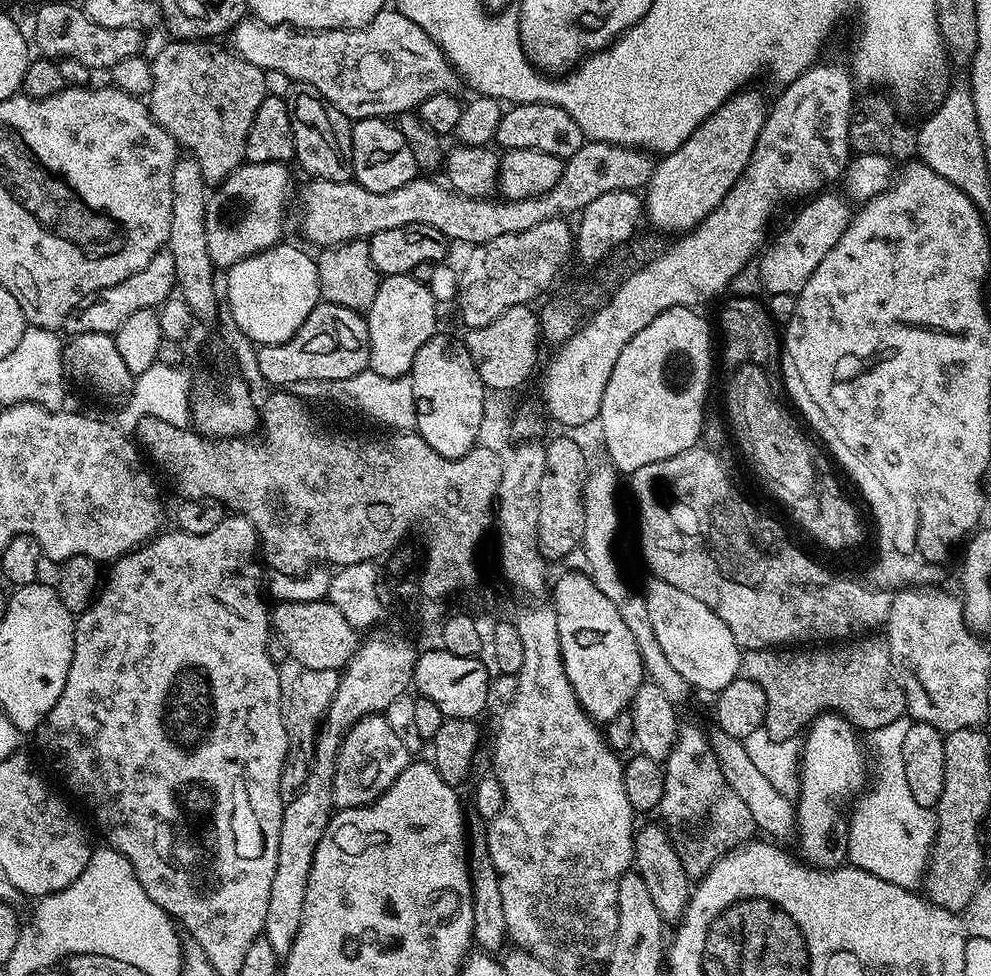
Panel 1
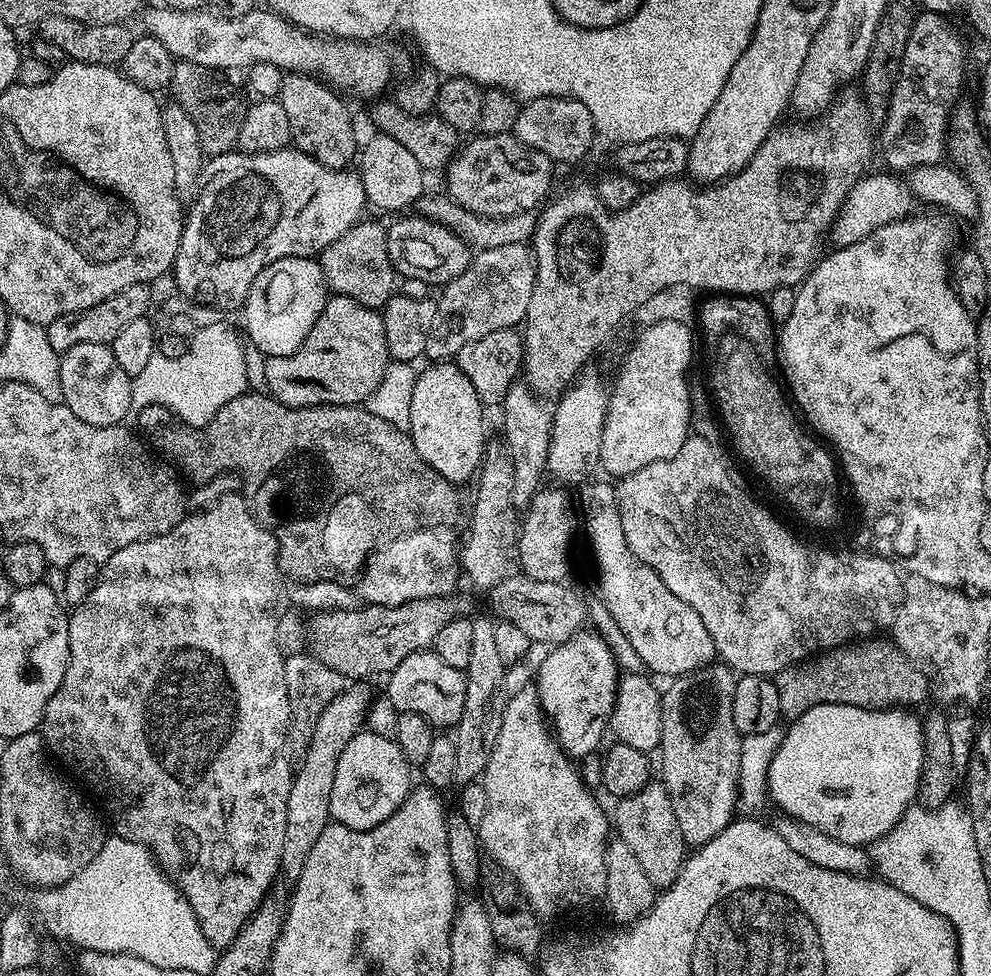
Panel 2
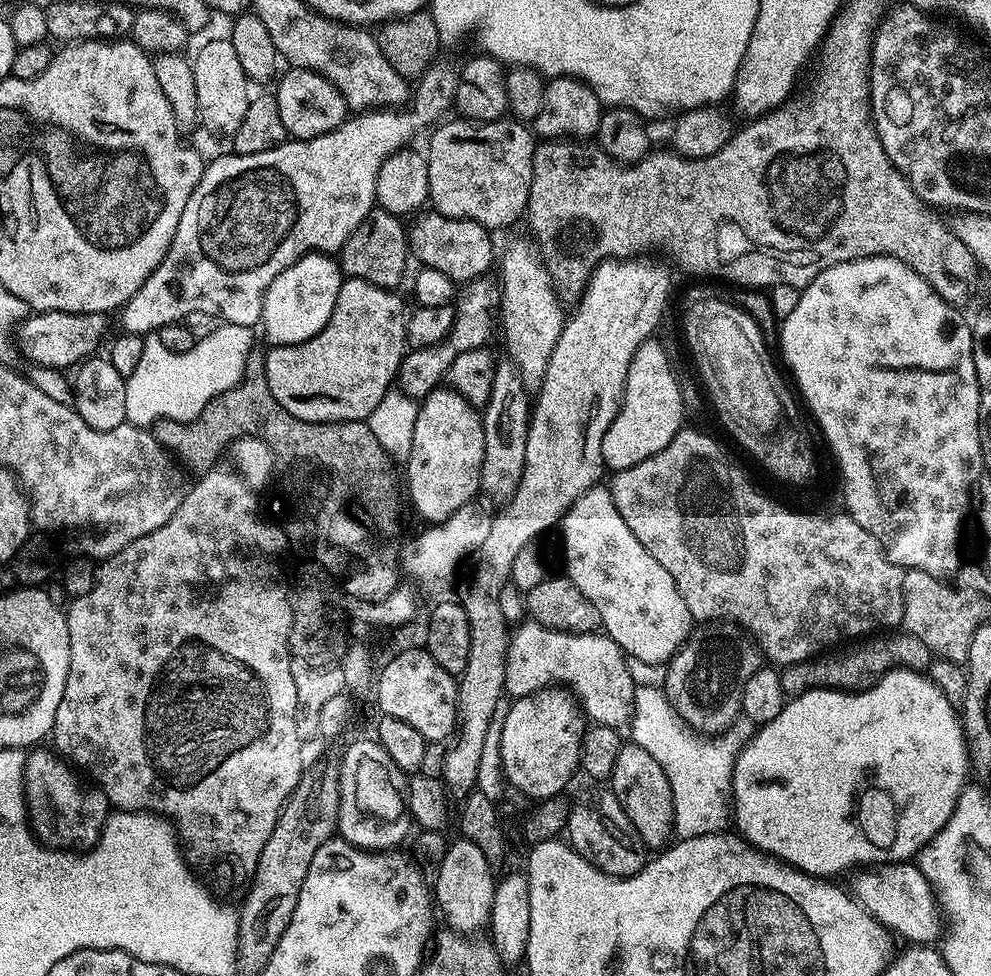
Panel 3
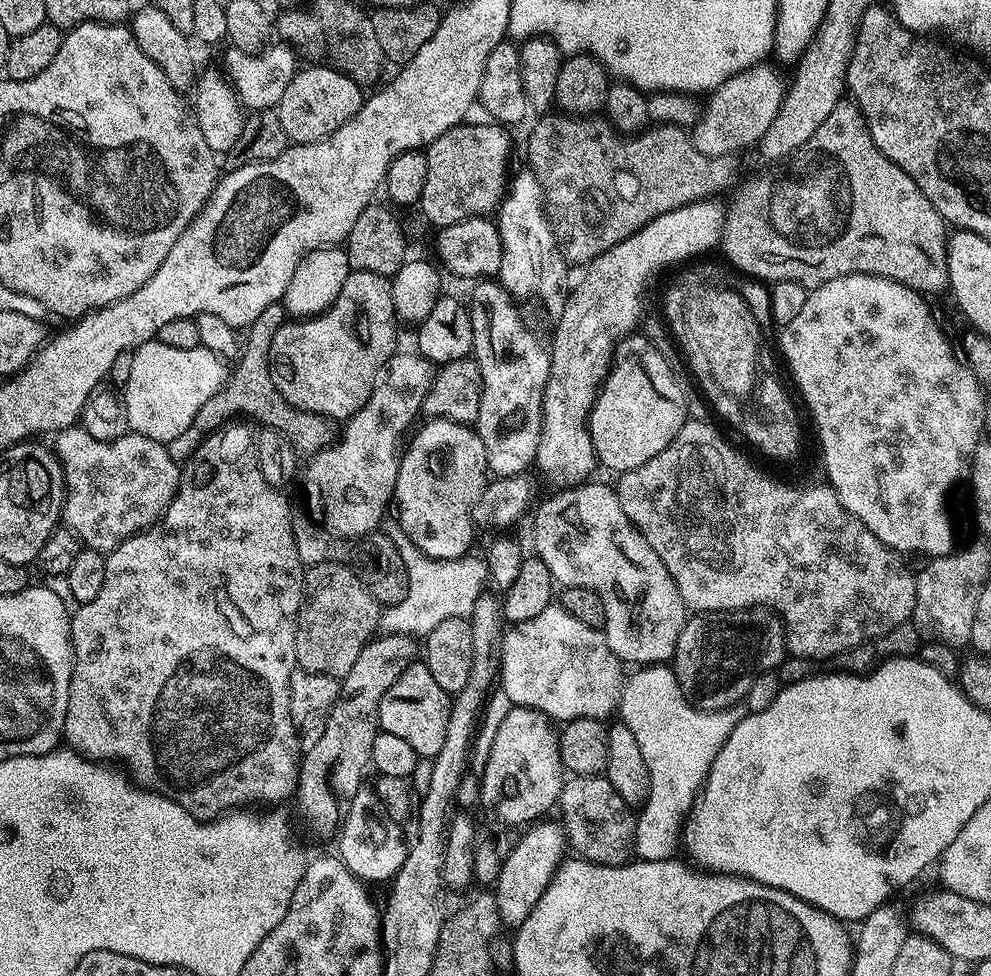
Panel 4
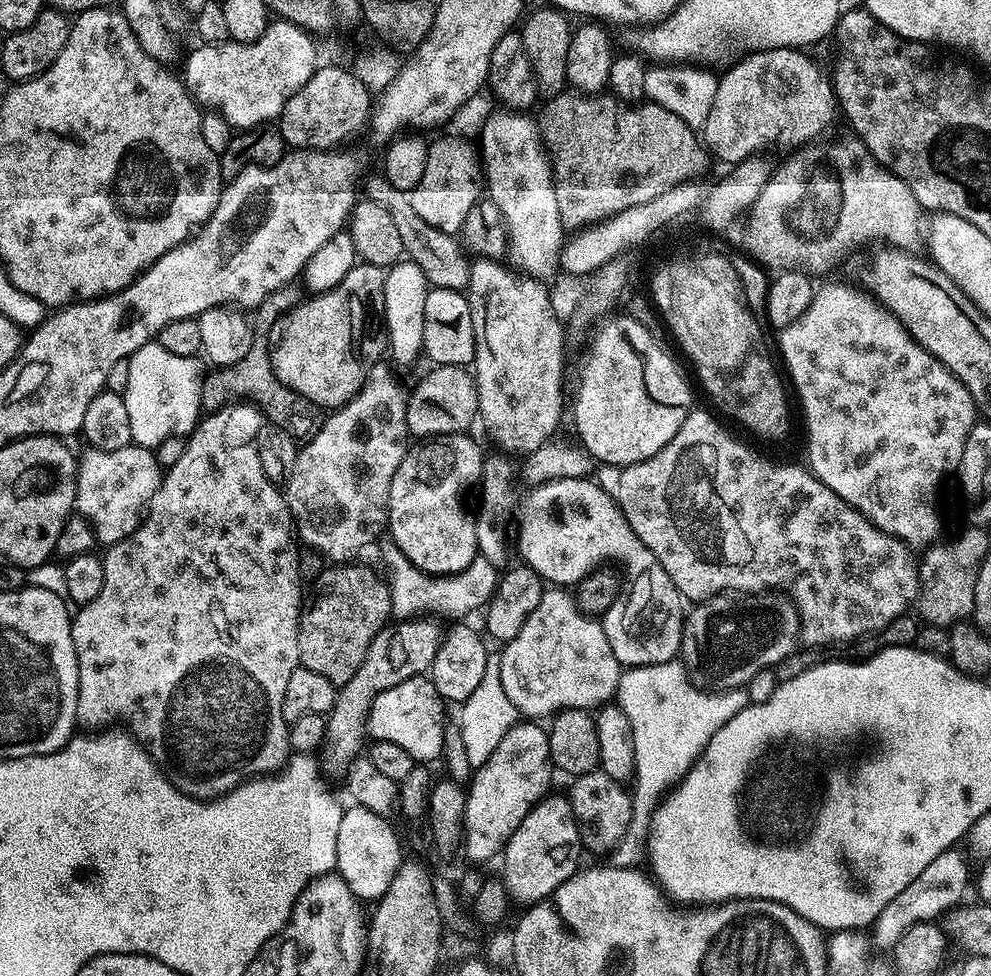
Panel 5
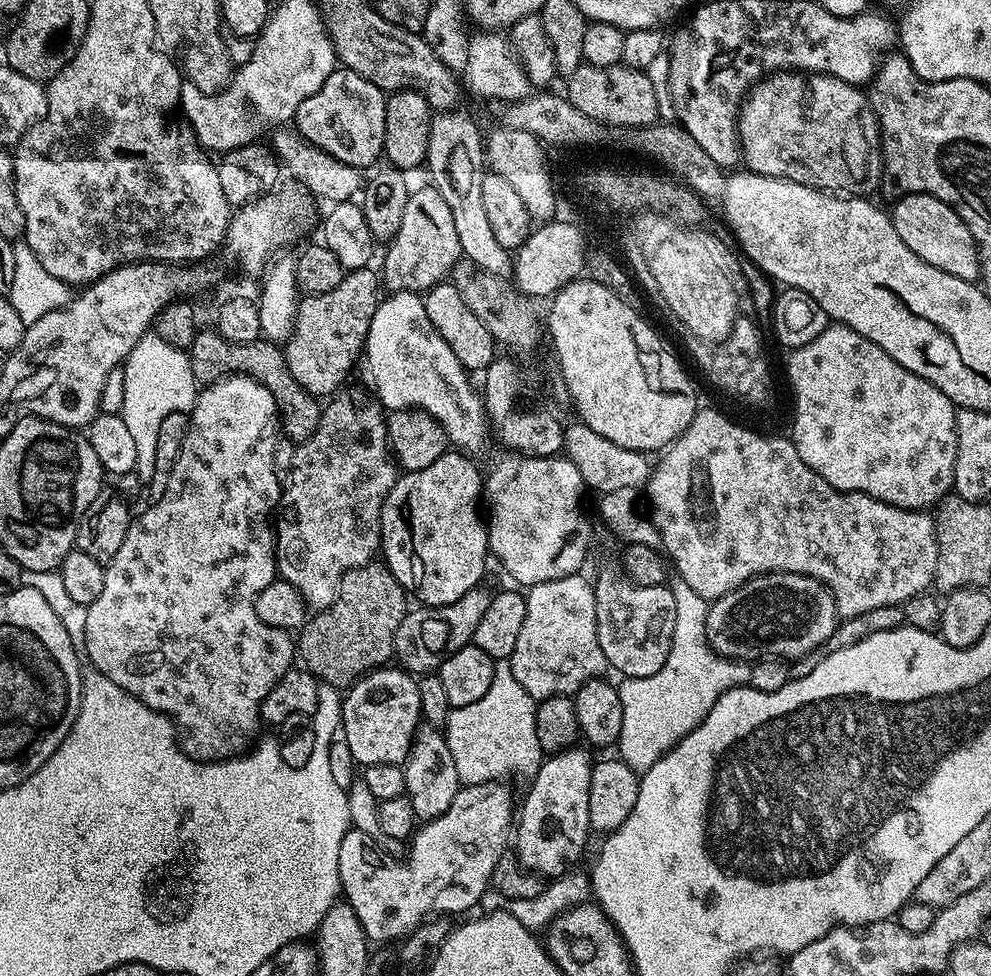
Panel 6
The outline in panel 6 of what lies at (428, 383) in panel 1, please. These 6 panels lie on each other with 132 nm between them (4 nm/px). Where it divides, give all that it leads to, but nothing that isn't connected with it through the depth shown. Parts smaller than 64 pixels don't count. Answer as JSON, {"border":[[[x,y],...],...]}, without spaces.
{"border":[[[449,450],[442,454],[442,458],[438,458],[438,462],[430,462],[430,466],[426,466],[426,470],[404,472],[397,475],[394,486],[390,490],[390,494],[380,511],[380,552],[382,553],[383,563],[392,571],[394,578],[403,586],[405,593],[411,594],[413,597],[416,595],[420,599],[417,601],[421,605],[430,608],[446,606],[450,602],[458,602],[458,598],[462,598],[462,594],[466,594],[470,589],[477,587],[483,581],[480,579],[484,576],[484,567],[487,566],[488,560],[490,564],[488,529],[485,521],[482,519],[482,512],[480,516],[480,500],[482,504],[482,468],[480,472],[479,466],[468,456],[471,455],[465,454],[460,450]]]}

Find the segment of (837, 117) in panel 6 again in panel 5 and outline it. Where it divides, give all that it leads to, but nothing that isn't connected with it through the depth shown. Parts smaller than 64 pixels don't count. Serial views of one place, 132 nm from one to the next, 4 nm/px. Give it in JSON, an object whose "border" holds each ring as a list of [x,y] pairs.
{"border":[[[765,48],[763,50],[752,50],[747,53],[745,60],[740,60],[732,69],[729,70],[725,76],[721,75],[717,82],[717,94],[714,95],[714,102],[710,107],[709,117],[706,118],[706,122],[702,129],[702,140],[706,145],[707,151],[711,153],[713,157],[716,156],[720,160],[725,160],[729,166],[743,165],[745,162],[751,161],[751,156],[755,152],[763,150],[767,144],[772,144],[775,140],[781,140],[784,144],[800,144],[796,146],[804,146],[807,140],[815,138],[819,132],[824,132],[832,124],[832,119],[838,116],[838,101],[836,98],[836,89],[832,86],[832,81],[824,72],[815,64],[814,61],[808,57],[809,53],[804,50],[797,50],[795,48]]]}

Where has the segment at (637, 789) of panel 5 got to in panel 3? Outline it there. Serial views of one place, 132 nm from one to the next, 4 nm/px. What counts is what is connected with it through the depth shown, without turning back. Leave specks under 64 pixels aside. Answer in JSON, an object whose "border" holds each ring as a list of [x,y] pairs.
{"border":[[[640,686],[636,689],[636,707],[632,711],[631,728],[631,743],[642,746],[642,750],[646,750],[646,754],[650,754],[654,762],[662,766],[670,782],[676,815],[675,835],[681,840],[705,835],[704,823],[708,820],[708,808],[716,812],[727,804],[729,807],[732,794],[732,771],[736,765],[736,757],[754,735],[752,721],[737,718],[715,739],[703,738],[695,734],[676,714],[670,706],[668,697],[659,687]]]}

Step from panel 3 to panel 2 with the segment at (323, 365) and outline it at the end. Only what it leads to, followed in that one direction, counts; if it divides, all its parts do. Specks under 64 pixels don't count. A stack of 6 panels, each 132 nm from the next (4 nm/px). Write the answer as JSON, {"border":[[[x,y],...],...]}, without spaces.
{"border":[[[329,295],[314,330],[306,334],[306,342],[294,354],[270,356],[263,362],[267,391],[286,406],[363,405],[377,390],[390,363],[384,317],[377,309],[354,302],[354,298]]]}

